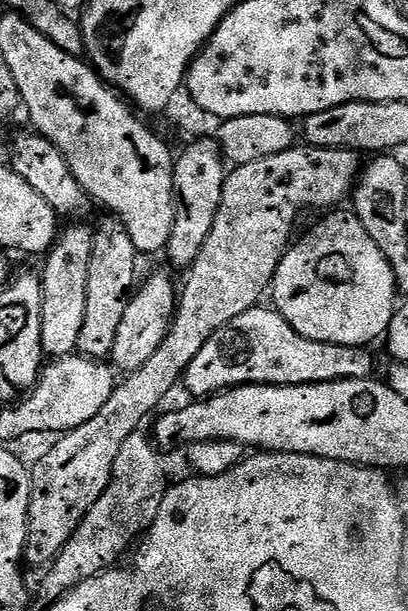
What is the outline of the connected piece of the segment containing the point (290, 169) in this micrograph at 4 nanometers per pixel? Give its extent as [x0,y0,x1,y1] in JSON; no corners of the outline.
[26,145,362,568]

